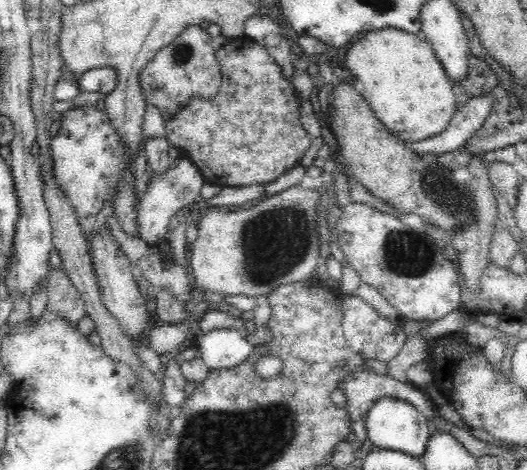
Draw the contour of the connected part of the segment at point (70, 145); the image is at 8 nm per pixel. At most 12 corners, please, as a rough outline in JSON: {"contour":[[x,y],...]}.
{"contour":[[64,111],[54,174],[88,235],[125,161],[107,112]]}

